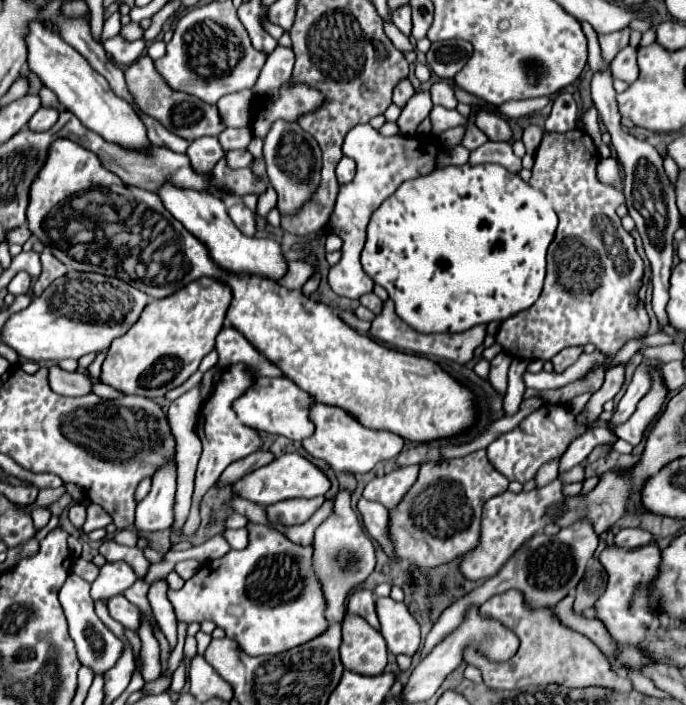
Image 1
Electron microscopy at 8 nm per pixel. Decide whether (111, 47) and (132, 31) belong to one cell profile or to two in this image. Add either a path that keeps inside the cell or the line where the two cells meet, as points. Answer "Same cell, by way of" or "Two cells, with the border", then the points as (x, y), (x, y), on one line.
Two cells, with the border (119, 34), (125, 41), (128, 42), (133, 42), (144, 38)

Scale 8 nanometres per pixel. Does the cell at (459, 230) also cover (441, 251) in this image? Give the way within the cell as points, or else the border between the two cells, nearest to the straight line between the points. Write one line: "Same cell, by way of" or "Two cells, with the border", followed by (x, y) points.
Same cell, by way of (457, 246)

